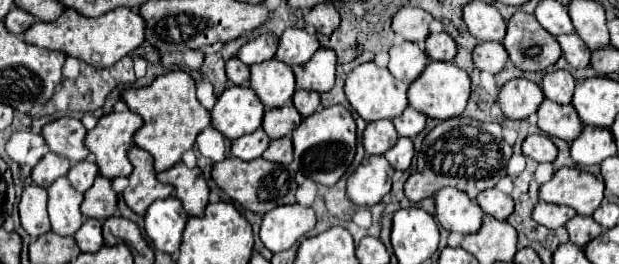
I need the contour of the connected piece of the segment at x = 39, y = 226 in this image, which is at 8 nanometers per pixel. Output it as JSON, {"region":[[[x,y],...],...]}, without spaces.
{"region":[[[29,185],[23,189],[19,201],[19,217],[23,229],[31,235],[31,239],[47,233],[51,229],[47,217],[47,191],[37,185]]]}

